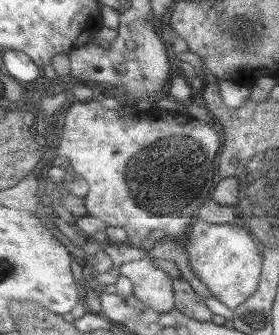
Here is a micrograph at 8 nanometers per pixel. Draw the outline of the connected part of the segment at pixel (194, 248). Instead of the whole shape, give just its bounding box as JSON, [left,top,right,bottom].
[179,218,262,311]

